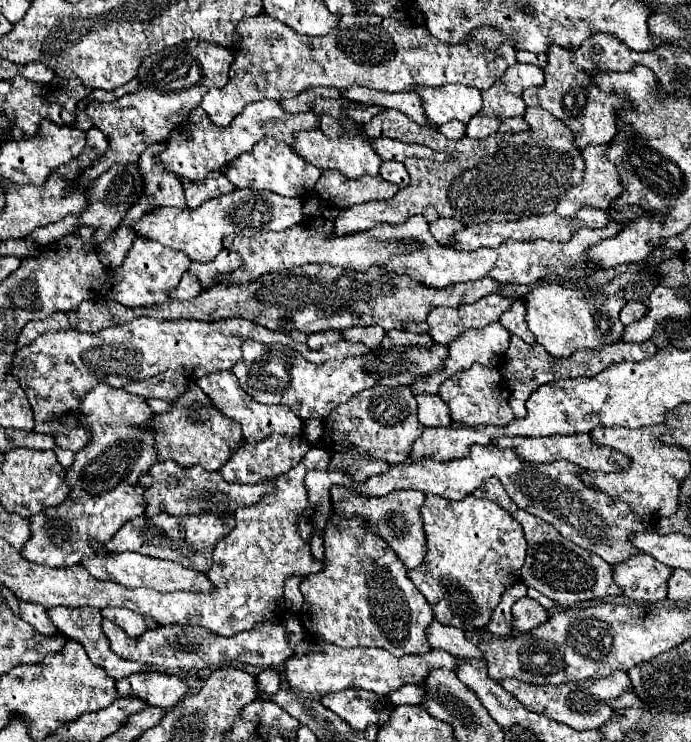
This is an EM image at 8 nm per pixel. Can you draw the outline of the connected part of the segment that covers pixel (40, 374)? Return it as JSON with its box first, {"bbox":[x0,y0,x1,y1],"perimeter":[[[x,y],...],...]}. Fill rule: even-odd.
{"bbox":[12,318,368,420],"perimeter":[[[138,318],[94,334],[84,334],[76,330],[46,332],[32,346],[20,348],[16,352],[12,374],[18,376],[18,382],[32,404],[34,418],[50,420],[70,408],[78,408],[80,400],[96,384],[106,382],[114,388],[122,388],[128,380],[144,380],[166,370],[180,372],[190,380],[198,380],[200,376],[212,374],[216,370],[230,370],[240,360],[240,342],[246,338],[254,338],[266,344],[282,342],[298,350],[310,362],[350,358],[368,352],[366,346],[348,342],[336,342],[334,346],[324,346],[322,350],[310,350],[306,344],[294,342],[284,332],[272,332],[244,318],[228,318],[218,322],[160,322],[154,318]]]}

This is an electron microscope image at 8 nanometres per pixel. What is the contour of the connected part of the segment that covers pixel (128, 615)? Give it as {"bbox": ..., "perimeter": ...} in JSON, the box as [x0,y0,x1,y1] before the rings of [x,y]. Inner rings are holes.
{"bbox":[102,608,148,636],"perimeter":[[[104,608],[102,616],[118,624],[128,636],[142,636],[148,628],[144,622],[144,616],[128,610],[128,608]]]}

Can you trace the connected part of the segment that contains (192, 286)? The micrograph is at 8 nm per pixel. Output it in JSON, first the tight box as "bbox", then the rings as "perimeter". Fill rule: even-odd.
{"bbox":[170,272,202,300],"perimeter":[[[186,272],[180,280],[180,284],[170,292],[172,300],[192,300],[202,292],[202,284],[200,280],[196,280],[196,276],[192,276],[190,272]]]}

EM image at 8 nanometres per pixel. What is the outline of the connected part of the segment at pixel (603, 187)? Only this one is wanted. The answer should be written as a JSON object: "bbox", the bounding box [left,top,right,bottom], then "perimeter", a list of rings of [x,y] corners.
{"bbox":[556,146,622,218],"perimeter":[[[588,146],[582,150],[584,156],[584,180],[572,186],[558,202],[556,212],[564,218],[576,216],[576,210],[582,206],[608,208],[614,198],[622,194],[622,184],[616,168],[604,156],[608,146]]]}

